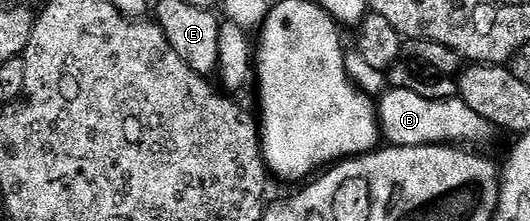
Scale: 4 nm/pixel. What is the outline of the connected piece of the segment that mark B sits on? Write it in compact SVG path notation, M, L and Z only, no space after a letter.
M389 88L376 101L377 123L381 125L381 135L392 147L423 146L424 144L452 144L454 146L481 146L495 135L495 129L487 118L479 118L471 106L467 106L459 98L449 100L432 100L420 97L405 88Z

